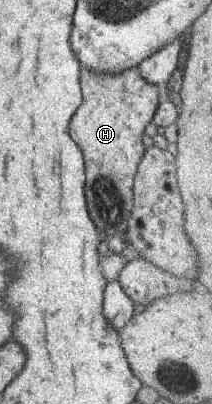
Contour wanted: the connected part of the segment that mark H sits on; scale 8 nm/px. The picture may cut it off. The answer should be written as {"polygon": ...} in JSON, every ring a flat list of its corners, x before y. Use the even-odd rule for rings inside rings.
{"polygon":[[137,68,117,75,83,72,83,104,71,120,71,138,85,158,85,196,99,234,123,236,135,204,134,178,146,151,143,135,159,106,159,88,141,78]]}

